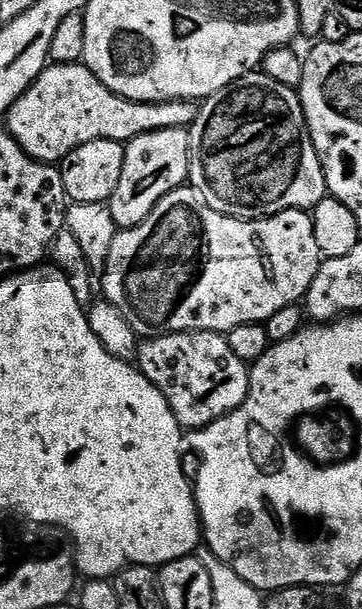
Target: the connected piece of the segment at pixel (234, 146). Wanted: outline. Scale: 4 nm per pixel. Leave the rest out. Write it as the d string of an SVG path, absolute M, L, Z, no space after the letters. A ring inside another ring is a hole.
M264 70L248 72L245 76L239 77L223 90L219 90L215 95L209 97L198 107L195 122L189 125L187 131L189 134L188 183L204 198L207 206L211 206L211 210L219 210L219 214L227 214L231 218L239 218L240 220L265 220L269 216L274 216L286 210L295 210L296 208L312 210L317 207L320 200L326 199L327 189L323 166L319 162L319 154L311 142L311 134L307 126L307 118L303 114L298 89L283 86L283 82L275 82L275 78L267 78Z

